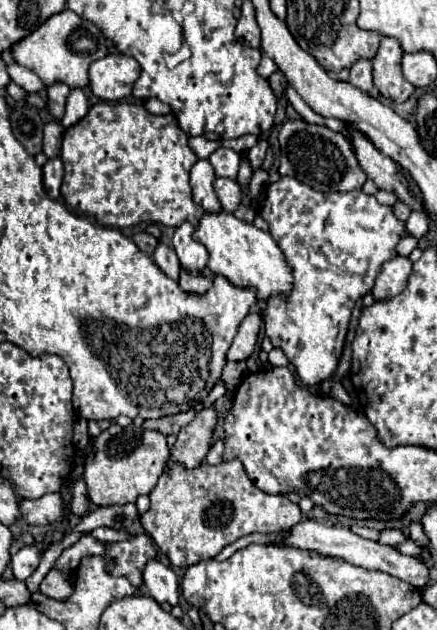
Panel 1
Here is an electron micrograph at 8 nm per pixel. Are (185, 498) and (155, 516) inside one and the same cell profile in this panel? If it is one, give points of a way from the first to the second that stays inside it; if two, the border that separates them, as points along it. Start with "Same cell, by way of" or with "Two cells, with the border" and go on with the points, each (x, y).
Same cell, by way of (173, 522)

